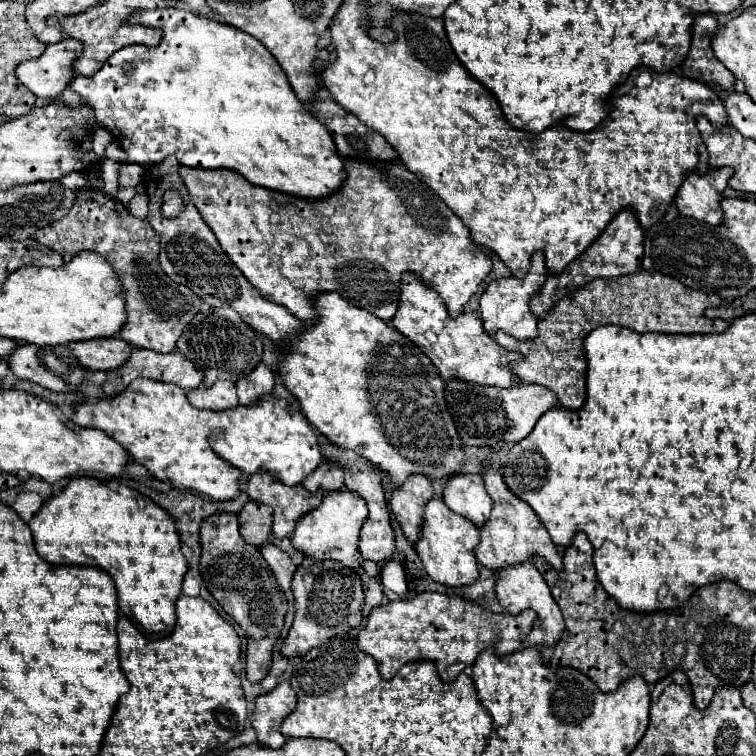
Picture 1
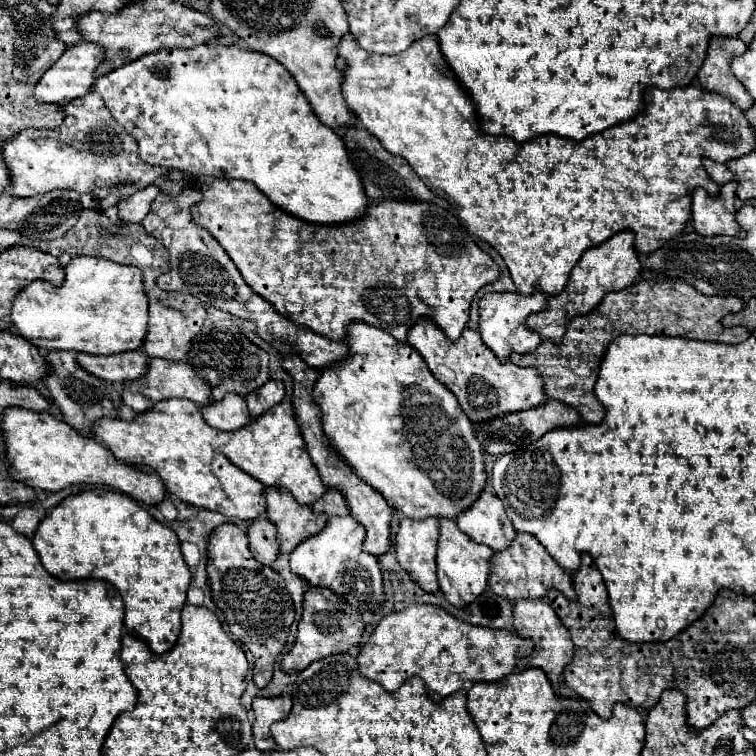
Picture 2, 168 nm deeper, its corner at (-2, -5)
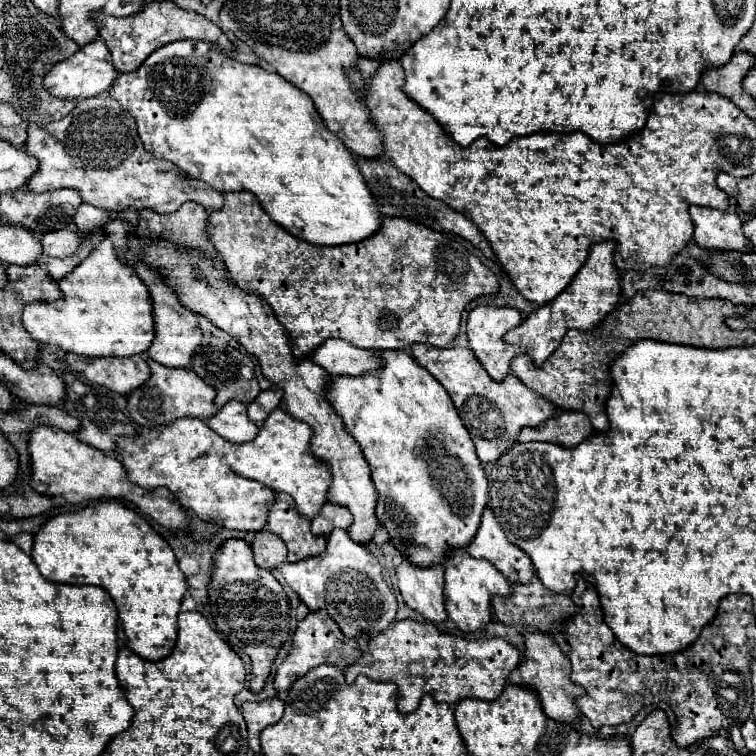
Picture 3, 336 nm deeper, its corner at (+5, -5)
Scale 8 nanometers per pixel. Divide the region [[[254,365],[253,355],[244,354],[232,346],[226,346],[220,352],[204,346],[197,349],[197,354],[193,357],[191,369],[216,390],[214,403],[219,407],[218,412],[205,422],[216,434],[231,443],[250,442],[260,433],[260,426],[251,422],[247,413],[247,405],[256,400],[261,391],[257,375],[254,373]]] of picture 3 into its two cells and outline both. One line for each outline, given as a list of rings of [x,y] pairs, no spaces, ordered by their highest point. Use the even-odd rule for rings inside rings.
[[[208,346],[197,349],[197,354],[193,357],[191,369],[206,381],[211,388],[216,390],[216,397],[214,403],[217,407],[223,406],[224,403],[232,400],[242,402],[246,405],[251,404],[258,393],[260,393],[260,387],[258,387],[257,375],[254,373],[254,357],[251,354],[244,354],[232,346],[226,346],[224,350],[210,350]]]
[[[237,400],[224,403],[212,419],[205,422],[216,434],[231,443],[250,442],[260,433],[260,426],[249,420],[247,405]]]

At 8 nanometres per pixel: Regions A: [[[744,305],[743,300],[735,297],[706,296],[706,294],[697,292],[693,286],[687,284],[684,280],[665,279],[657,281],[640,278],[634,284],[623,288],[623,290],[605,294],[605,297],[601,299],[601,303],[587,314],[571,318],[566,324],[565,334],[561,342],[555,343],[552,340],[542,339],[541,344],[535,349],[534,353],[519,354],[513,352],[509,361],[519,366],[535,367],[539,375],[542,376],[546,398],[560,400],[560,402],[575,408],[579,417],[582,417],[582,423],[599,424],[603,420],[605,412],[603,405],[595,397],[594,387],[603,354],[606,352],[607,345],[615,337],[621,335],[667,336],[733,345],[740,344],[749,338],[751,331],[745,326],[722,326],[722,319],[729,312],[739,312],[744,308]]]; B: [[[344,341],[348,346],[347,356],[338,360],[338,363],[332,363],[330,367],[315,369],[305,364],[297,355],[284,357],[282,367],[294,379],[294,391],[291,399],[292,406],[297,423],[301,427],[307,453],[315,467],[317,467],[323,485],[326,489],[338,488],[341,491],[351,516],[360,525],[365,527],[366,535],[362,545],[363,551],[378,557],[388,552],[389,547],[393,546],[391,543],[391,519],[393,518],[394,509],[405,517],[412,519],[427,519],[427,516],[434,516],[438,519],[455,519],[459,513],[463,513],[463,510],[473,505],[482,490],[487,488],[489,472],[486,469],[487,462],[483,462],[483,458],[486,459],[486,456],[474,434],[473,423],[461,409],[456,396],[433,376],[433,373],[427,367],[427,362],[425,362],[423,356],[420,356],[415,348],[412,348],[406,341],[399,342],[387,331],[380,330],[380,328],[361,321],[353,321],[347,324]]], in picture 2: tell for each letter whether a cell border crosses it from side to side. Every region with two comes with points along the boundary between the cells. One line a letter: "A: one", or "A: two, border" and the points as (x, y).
A: one
B: two, border (318, 369), (311, 397), (320, 411), (326, 440), (393, 509)

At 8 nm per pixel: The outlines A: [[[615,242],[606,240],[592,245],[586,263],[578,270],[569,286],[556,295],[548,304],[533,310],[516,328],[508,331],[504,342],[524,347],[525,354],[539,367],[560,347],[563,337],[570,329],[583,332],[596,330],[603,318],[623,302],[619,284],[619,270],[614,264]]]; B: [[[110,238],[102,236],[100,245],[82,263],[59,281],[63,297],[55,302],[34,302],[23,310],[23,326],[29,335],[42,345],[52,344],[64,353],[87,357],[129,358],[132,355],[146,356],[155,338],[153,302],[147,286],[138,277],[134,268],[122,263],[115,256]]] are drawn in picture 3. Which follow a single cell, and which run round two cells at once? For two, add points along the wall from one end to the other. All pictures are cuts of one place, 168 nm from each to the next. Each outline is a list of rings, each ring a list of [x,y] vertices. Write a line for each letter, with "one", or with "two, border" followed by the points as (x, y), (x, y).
A: one
B: one

